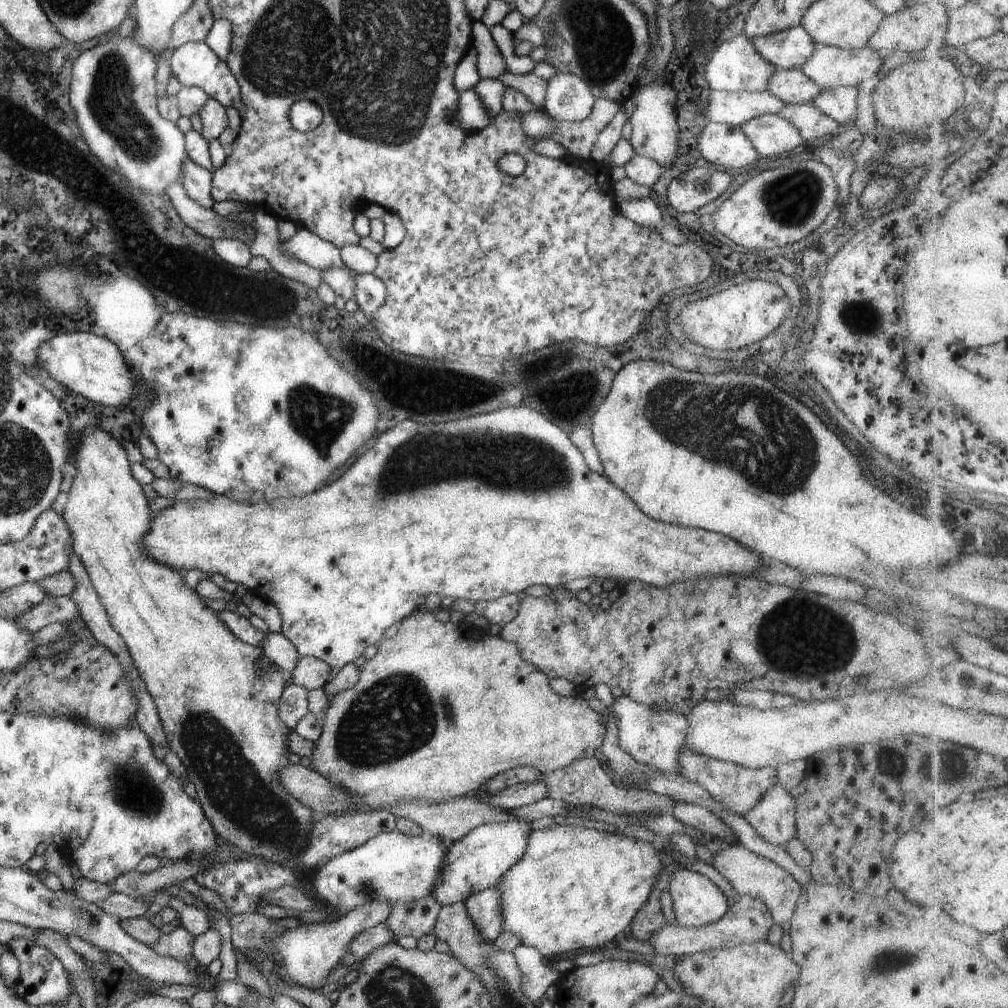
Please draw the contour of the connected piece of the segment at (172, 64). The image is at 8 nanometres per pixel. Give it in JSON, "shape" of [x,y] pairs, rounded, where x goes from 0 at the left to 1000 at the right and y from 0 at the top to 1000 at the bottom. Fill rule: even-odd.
{"shape":[[[186,41],[184,44],[177,46],[169,54],[168,67],[170,73],[176,81],[182,85],[199,86],[207,97],[211,97],[222,106],[231,105],[237,111],[238,117],[241,117],[241,101],[237,91],[237,84],[227,67],[224,61],[220,61],[212,52],[203,44],[203,41]]]}

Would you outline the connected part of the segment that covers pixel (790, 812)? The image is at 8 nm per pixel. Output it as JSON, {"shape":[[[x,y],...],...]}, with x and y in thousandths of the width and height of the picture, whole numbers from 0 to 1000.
{"shape":[[[775,777],[763,780],[753,796],[749,796],[737,812],[765,839],[779,840],[789,830],[788,794]]]}

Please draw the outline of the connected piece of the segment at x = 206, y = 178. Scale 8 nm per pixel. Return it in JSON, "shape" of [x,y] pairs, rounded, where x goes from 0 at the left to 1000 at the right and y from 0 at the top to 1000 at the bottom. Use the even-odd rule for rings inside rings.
{"shape":[[[188,155],[181,158],[182,168],[182,187],[184,192],[193,198],[199,206],[208,207],[212,198],[208,193],[208,181],[210,170],[195,165],[191,159],[188,159]]]}

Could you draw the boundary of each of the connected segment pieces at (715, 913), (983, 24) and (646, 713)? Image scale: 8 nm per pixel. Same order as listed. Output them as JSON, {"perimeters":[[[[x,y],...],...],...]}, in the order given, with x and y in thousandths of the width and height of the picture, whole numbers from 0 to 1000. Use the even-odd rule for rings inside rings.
{"perimeters":[[[[672,863],[665,872],[663,885],[668,893],[672,919],[695,920],[713,913],[722,901],[713,880],[691,865]]],[[[959,2],[955,8],[941,11],[941,34],[939,43],[945,47],[955,48],[973,38],[981,38],[993,32],[993,22],[988,15],[981,14],[976,7]]],[[[621,689],[609,693],[606,698],[611,709],[613,740],[627,754],[660,768],[672,767],[672,746],[680,738],[682,714],[669,703],[642,701],[629,696]]]]}

